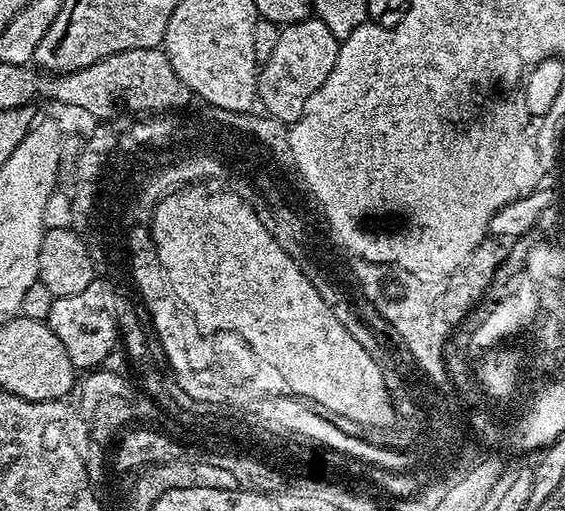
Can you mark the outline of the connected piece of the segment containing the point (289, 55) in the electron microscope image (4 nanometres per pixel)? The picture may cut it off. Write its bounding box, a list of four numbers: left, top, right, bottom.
[256,16,341,124]

